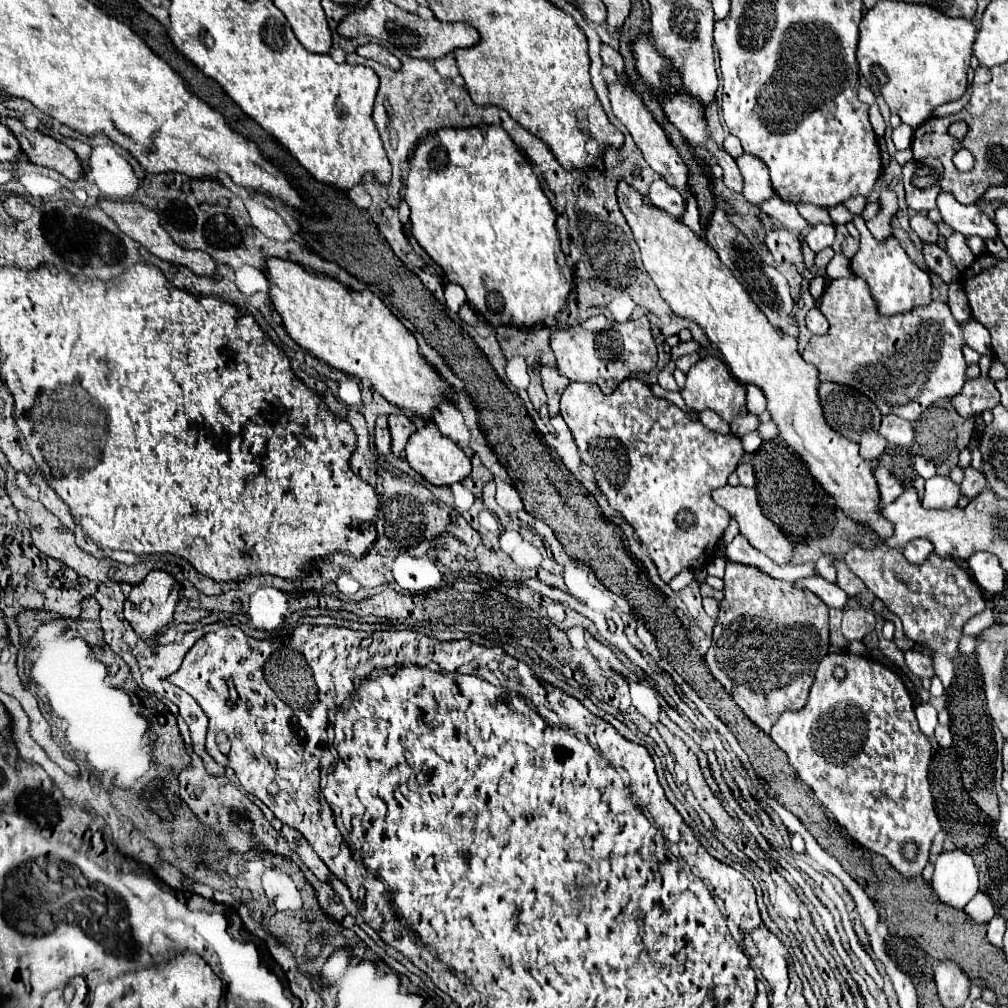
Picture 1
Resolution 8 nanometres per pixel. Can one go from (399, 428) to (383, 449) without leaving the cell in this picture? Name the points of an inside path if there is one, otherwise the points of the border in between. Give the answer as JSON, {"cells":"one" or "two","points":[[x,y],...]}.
{"cells":"two","points":[[387,416],[392,442],[392,453]]}

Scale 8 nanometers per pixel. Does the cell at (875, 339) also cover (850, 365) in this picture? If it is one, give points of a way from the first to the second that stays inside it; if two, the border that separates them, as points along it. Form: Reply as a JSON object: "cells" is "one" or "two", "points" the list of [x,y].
{"cells":"one","points":[[869,347]]}

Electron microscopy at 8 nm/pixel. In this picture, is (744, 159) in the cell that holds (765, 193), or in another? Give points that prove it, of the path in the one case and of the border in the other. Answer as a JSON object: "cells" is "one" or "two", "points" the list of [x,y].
{"cells":"one","points":[[759,175]]}

